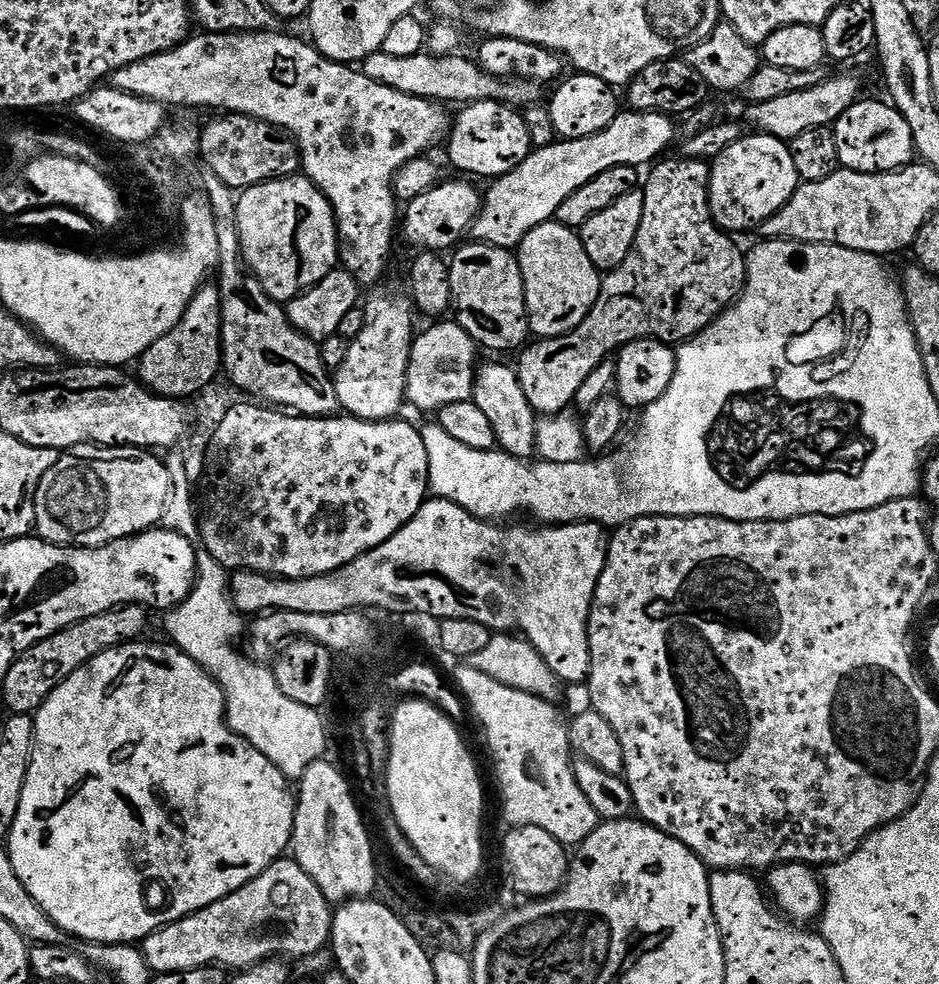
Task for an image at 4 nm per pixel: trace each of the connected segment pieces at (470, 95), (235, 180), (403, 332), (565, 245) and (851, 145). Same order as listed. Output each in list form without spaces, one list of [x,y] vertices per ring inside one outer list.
[[[381,50],[370,54],[362,61],[362,70],[374,82],[382,82],[382,86],[390,86],[402,94],[421,96],[423,100],[433,102],[449,100],[450,103],[461,104],[461,106],[473,104],[475,100],[497,100],[499,104],[509,106],[536,106],[541,103],[538,85],[531,84],[528,80],[499,80],[496,77],[499,75],[481,68],[475,59],[467,60],[464,54],[457,55],[455,58],[441,58],[422,51],[410,58],[394,58],[394,54],[386,54]]]
[[[220,114],[217,120],[200,130],[199,159],[208,163],[207,171],[214,173],[233,190],[252,188],[268,180],[282,180],[301,171],[300,148],[283,128],[256,120],[253,116]]]
[[[376,296],[369,304],[363,305],[362,330],[349,343],[342,366],[334,372],[336,397],[340,408],[348,411],[345,413],[349,417],[357,420],[391,420],[401,415],[400,407],[405,407],[404,387],[414,331],[413,313],[409,301],[404,300],[395,300],[392,296]]]
[[[555,222],[539,224],[520,243],[518,259],[524,279],[528,327],[536,338],[565,336],[585,320],[598,302],[602,273],[590,262],[573,229]]]
[[[857,99],[836,119],[834,125],[838,142],[838,158],[849,172],[898,172],[913,163],[916,156],[914,138],[906,118],[891,103],[880,100]]]

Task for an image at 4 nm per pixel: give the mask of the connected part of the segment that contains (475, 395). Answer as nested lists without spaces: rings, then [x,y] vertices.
[[[488,364],[479,369],[476,374],[476,384],[472,388],[472,400],[486,414],[486,422],[494,426],[496,443],[503,451],[510,453],[511,456],[517,456],[519,460],[531,461],[536,456],[536,421],[537,413],[533,412],[530,402],[526,402],[526,394],[520,385],[520,377],[517,369],[508,364]]]

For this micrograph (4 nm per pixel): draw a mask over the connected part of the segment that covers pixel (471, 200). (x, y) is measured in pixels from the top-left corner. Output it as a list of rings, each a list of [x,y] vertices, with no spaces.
[[[447,180],[426,194],[407,201],[405,208],[408,209],[405,212],[403,209],[402,228],[404,224],[404,236],[413,244],[413,249],[439,253],[443,253],[444,248],[455,249],[469,235],[472,224],[480,214],[482,192],[464,180]]]

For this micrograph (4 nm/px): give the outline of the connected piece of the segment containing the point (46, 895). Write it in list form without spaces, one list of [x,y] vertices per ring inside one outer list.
[[[129,642],[121,644],[118,648],[111,648],[102,654],[98,654],[89,664],[84,664],[78,670],[74,670],[74,674],[70,674],[70,678],[66,678],[66,682],[62,682],[51,692],[44,700],[44,705],[36,709],[34,713],[34,723],[36,726],[36,738],[32,746],[32,761],[28,767],[26,774],[26,782],[22,786],[22,798],[18,802],[18,814],[14,818],[14,826],[12,832],[6,837],[6,847],[8,857],[14,866],[14,874],[22,882],[22,886],[30,894],[30,898],[34,898],[34,902],[42,911],[58,925],[61,933],[77,936],[80,942],[90,944],[131,944],[143,942],[152,932],[158,932],[165,928],[168,924],[182,919],[184,916],[193,916],[198,910],[202,910],[206,906],[210,906],[214,902],[218,902],[222,898],[226,898],[234,890],[238,890],[242,886],[246,886],[246,882],[250,882],[258,874],[262,874],[262,870],[266,870],[272,863],[281,859],[289,851],[292,843],[292,827],[294,826],[294,818],[296,817],[296,801],[297,797],[288,787],[290,781],[288,777],[282,774],[282,770],[278,770],[278,766],[274,766],[274,762],[270,762],[270,758],[266,758],[266,754],[262,754],[254,746],[239,736],[237,732],[233,732],[228,727],[226,719],[226,701],[224,692],[219,684],[212,679],[211,676],[201,670],[191,655],[180,651],[179,648],[171,643],[164,644],[144,644],[145,642]]]

